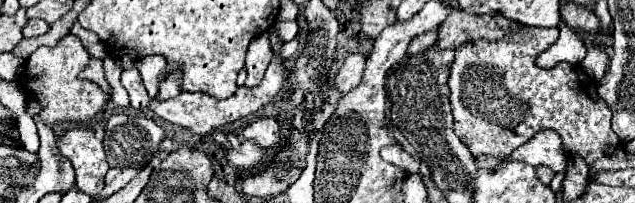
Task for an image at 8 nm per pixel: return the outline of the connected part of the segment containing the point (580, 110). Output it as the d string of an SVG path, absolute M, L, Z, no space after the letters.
M521 26L517 32L501 38L499 42L477 40L463 44L455 50L455 60L451 64L449 88L451 88L451 110L455 116L455 134L469 148L473 156L491 154L499 158L511 156L515 148L531 140L539 130L555 130L565 146L567 154L581 154L587 164L605 156L605 146L617 146L619 138L611 130L611 110L605 100L597 94L597 84L579 72L573 64L561 62L551 70L537 68L535 58L545 52L559 38L559 28L533 28Z

